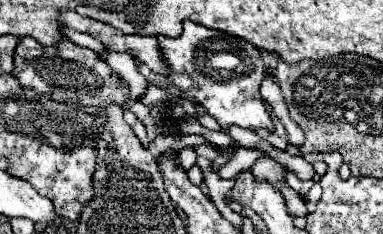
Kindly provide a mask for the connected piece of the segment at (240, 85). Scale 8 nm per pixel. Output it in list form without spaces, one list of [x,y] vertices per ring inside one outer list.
[[[185,21],[185,29],[179,37],[157,37],[157,41],[161,47],[161,57],[169,67],[167,77],[171,83],[193,97],[195,103],[203,105],[221,127],[239,125],[247,129],[273,129],[273,121],[269,119],[259,93],[265,67],[257,47],[241,37],[207,29],[193,21]]]

